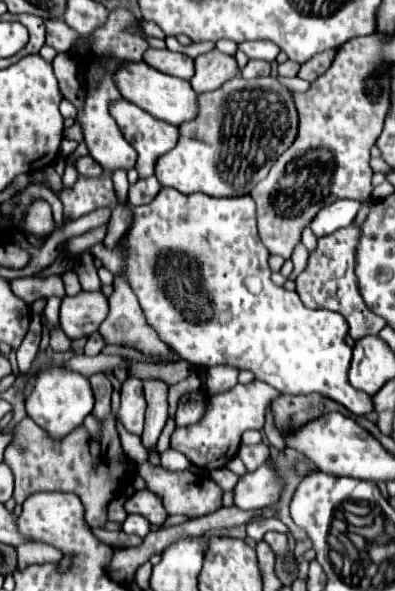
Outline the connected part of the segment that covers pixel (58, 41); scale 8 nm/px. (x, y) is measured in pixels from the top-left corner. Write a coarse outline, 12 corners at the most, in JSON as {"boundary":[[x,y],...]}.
{"boundary":[[62,20],[46,22],[46,44],[58,54],[78,38]]}

